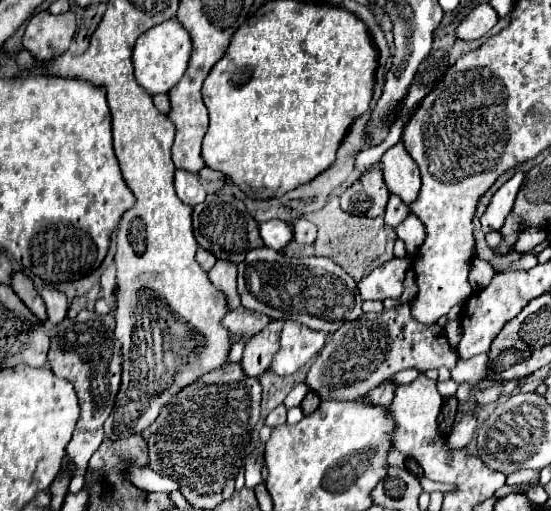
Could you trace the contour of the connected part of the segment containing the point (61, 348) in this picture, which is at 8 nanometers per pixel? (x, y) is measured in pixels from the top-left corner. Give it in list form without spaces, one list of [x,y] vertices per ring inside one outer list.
[[[83,310],[77,314],[75,318],[75,326],[71,326],[71,320],[65,318],[61,324],[53,326],[53,334],[51,334],[51,350],[49,350],[49,366],[53,370],[55,376],[65,378],[67,382],[71,382],[75,386],[75,392],[79,396],[79,404],[81,404],[81,418],[77,422],[77,428],[73,432],[73,438],[67,446],[67,458],[73,460],[77,464],[77,476],[73,478],[73,482],[69,484],[69,494],[77,494],[83,488],[83,474],[87,468],[89,458],[93,456],[93,452],[99,448],[99,444],[103,442],[103,422],[109,416],[109,412],[113,410],[113,400],[115,394],[119,390],[119,374],[121,374],[121,360],[119,356],[119,344],[113,338],[113,316],[97,316],[93,310]]]

